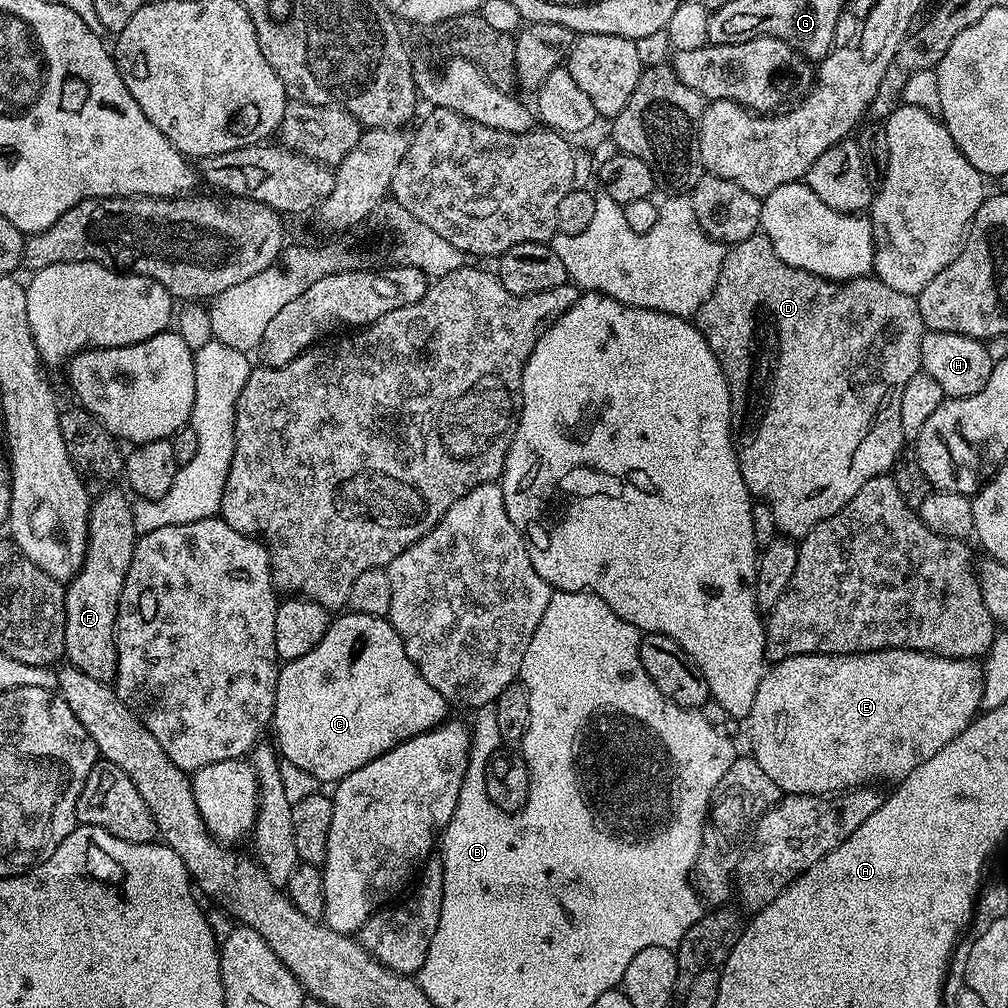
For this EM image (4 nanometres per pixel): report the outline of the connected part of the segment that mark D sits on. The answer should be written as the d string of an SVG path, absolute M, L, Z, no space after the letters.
M757 234L746 238L742 242L731 245L724 253L724 261L722 262L722 270L718 274L718 282L714 286L714 290L710 294L710 298L706 298L706 302L700 307L694 317L694 323L699 328L700 333L706 338L706 342L710 346L710 350L714 350L714 354L718 358L718 362L722 366L724 376L728 380L728 395L732 399L732 430L734 433L734 443L736 445L736 457L740 463L742 470L742 478L746 482L748 491L752 493L757 501L766 503L770 506L770 510L774 514L774 522L777 529L785 537L803 538L810 530L814 530L814 526L818 526L818 522L822 522L826 518L830 518L834 514L838 514L838 510L842 510L842 506L846 506L846 502L850 502L850 498L854 498L854 494L858 494L858 490L862 490L862 486L866 486L866 482L870 482L870 478L878 478L885 474L891 473L894 465L901 459L900 451L906 447L906 441L902 434L902 390L906 390L906 382L910 382L910 378L914 373L921 371L920 367L920 351L922 350L922 338L926 331L922 322L922 314L920 313L920 305L917 297L902 294L902 290L890 290L890 286L886 286L886 282L877 280L875 275L869 274L858 278L857 280L824 280L820 276L810 274L806 270L798 270L794 266L788 266L774 252L774 246L770 244L763 234Z

